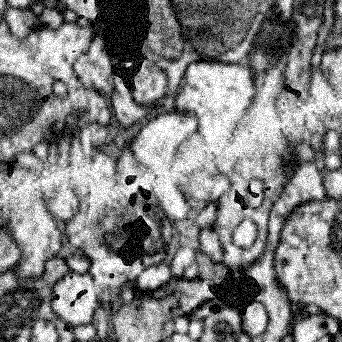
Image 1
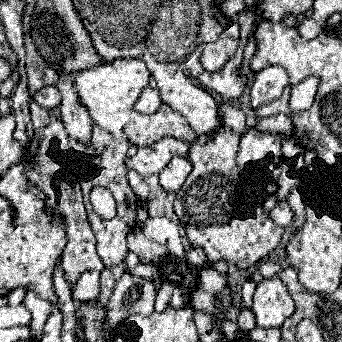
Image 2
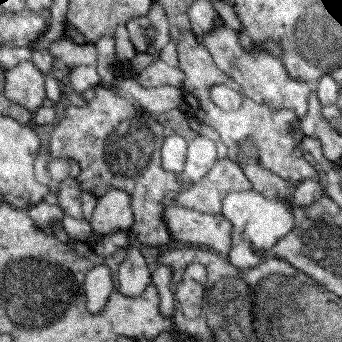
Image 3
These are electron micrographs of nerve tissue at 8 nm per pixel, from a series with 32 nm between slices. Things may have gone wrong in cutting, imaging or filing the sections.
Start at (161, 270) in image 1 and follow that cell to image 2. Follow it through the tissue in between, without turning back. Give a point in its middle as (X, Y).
(197, 258)

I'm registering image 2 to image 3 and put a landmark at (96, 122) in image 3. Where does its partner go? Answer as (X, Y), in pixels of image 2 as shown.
(227, 239)

